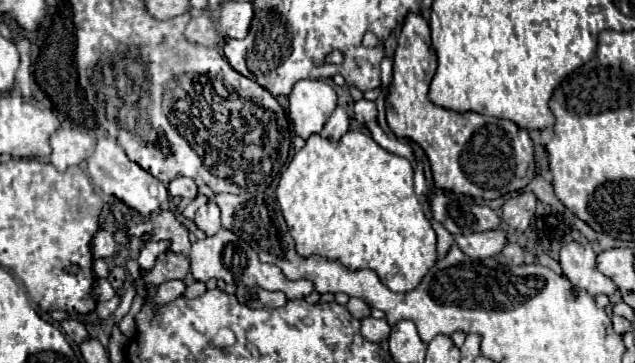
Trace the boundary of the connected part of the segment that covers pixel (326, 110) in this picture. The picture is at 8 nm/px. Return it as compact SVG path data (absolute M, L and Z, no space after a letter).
M298 80L288 96L288 112L292 118L294 132L300 138L318 134L336 108L336 92L326 80Z

